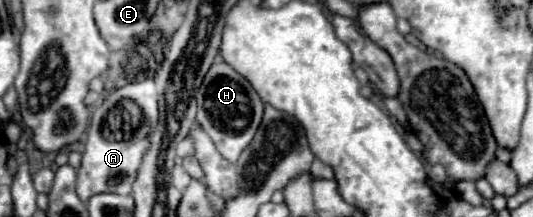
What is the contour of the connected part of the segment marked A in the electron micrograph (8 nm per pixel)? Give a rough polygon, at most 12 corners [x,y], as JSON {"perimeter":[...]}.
{"perimeter":[[151,79],[93,111],[77,195],[129,195],[157,125]]}

